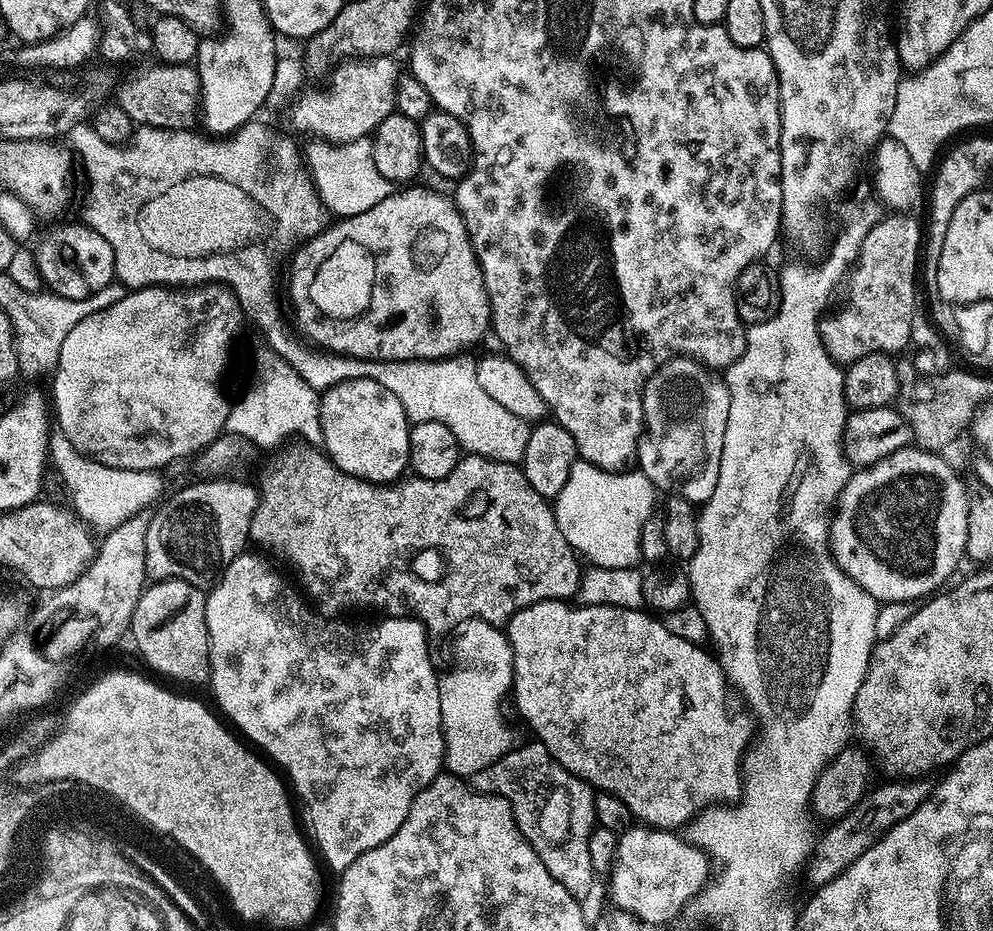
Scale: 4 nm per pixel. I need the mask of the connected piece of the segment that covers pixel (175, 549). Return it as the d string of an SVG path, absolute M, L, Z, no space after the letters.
M183 490L177 491L172 501L148 523L146 570L153 581L181 580L195 588L211 589L224 568L234 562L235 557L228 557L225 552L216 512L202 500L184 500Z

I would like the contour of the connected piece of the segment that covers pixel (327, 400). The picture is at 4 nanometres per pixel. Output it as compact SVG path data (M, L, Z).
M358 378L350 382L338 382L338 386L328 388L320 397L322 448L332 463L346 474L356 476L359 480L368 480L371 484L391 485L399 481L409 471L408 455L410 454L410 421L402 402L386 390L386 386L378 386L378 382L370 382L370 378Z

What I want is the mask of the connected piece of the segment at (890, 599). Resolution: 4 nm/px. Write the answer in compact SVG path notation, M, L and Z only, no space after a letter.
M909 446L882 458L877 464L870 465L869 468L861 468L853 471L852 477L848 480L839 500L836 502L835 509L832 513L832 530L830 541L832 543L832 556L839 562L840 569L866 594L870 594L880 604L893 604L894 602L920 602L933 594L939 593L941 589L949 583L948 579L956 572L956 567L963 561L966 556L966 536L968 534L968 505L970 501L970 492L964 489L964 484L960 481L960 476L943 460L943 455L924 451L917 446Z

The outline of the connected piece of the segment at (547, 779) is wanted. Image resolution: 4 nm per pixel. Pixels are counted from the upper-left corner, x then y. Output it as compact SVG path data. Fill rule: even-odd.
M531 743L521 748L513 747L486 770L478 770L478 774L470 778L471 787L486 796L500 796L505 800L512 808L512 817L516 820L521 836L527 839L528 845L538 854L542 866L546 866L549 874L573 896L584 898L592 888L592 848L588 845L588 839L592 836L592 828L597 827L593 789L567 772L546 750L544 744Z

